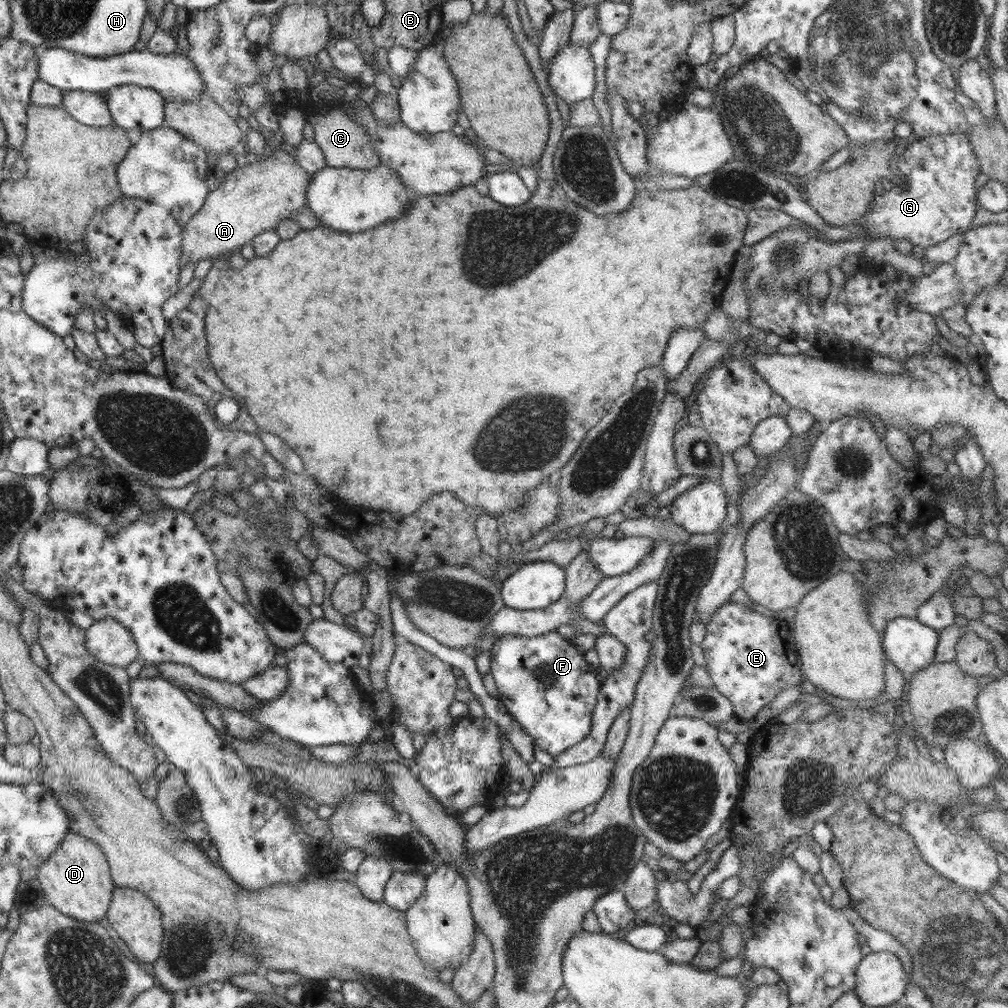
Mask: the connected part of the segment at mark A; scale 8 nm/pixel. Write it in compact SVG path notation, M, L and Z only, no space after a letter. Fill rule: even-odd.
M272 150L265 159L252 159L246 165L237 167L228 175L221 175L214 190L206 195L205 203L192 218L185 222L182 233L182 249L180 249L181 268L188 262L215 260L226 252L238 251L244 244L254 241L261 232L272 231L283 220L290 219L297 210L307 208L307 188L310 175L297 163L294 156L284 150Z

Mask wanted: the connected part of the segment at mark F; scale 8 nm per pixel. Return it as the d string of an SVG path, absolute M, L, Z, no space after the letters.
M556 631L534 637L505 635L493 644L490 661L490 673L498 690L496 699L514 718L514 722L518 722L530 736L535 746L555 757L590 735L591 716L601 682L594 668L586 662L584 654L577 650L574 643L562 639Z

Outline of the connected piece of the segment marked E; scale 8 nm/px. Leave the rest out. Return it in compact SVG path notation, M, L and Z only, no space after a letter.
M731 601L724 604L714 612L714 617L706 625L706 636L700 646L706 658L706 670L714 682L714 687L730 700L736 716L744 721L752 721L756 714L765 710L770 701L785 688L801 684L803 674L796 660L792 627L782 620L764 617L762 610L758 608L748 608L744 604Z

